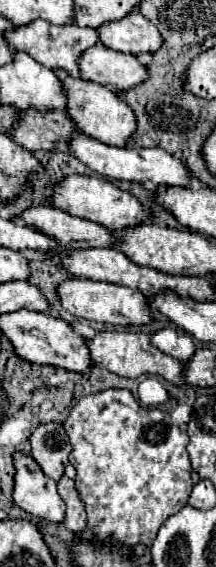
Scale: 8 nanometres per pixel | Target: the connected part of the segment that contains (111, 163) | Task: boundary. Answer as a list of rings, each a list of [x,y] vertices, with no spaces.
[[[83,133],[75,135],[69,141],[69,153],[75,155],[81,163],[89,165],[95,173],[107,177],[107,179],[119,179],[119,181],[137,181],[137,183],[147,183],[151,181],[157,187],[189,187],[191,185],[191,171],[167,153],[165,149],[153,147],[153,149],[133,149],[133,147],[111,147],[101,141],[95,141],[93,137],[87,137]]]

